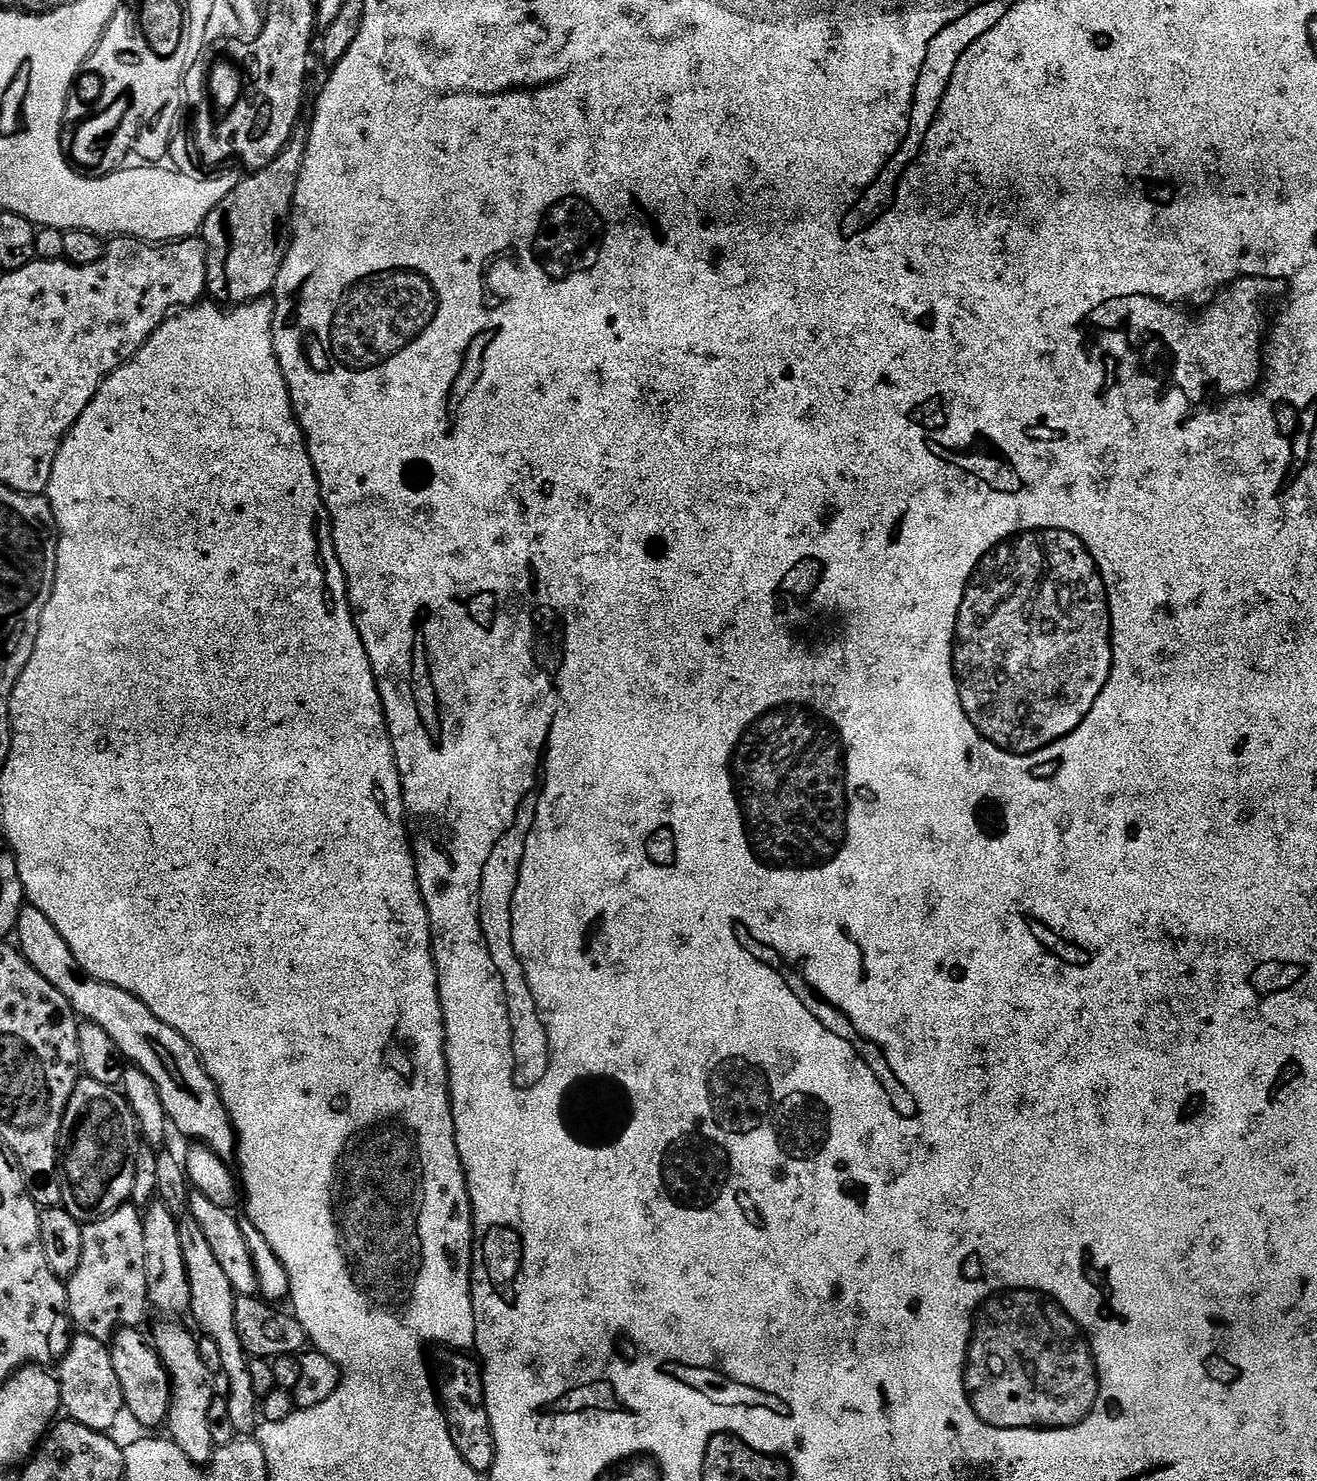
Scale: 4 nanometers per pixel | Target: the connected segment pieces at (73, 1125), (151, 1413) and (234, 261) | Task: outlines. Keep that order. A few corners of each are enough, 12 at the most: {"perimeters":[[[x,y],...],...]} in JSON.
{"perimeters":[[[77,1080],[60,1131],[64,1209],[129,1203],[137,1147],[123,1091]],[[140,1328],[110,1341],[127,1415],[168,1419],[172,1380]],[[308,133],[210,210],[206,292],[275,289]]]}

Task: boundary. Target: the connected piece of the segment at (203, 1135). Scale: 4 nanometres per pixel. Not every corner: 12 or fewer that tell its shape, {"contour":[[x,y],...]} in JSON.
{"contour":[[20,909],[20,953],[158,1086],[175,1131],[227,1162],[236,1129],[200,1054],[143,1002],[78,966]]}

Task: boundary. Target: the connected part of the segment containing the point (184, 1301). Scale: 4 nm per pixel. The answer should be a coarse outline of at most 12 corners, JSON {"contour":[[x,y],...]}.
{"contour":[[159,1198],[143,1209],[148,1302],[188,1312],[180,1220]]}

